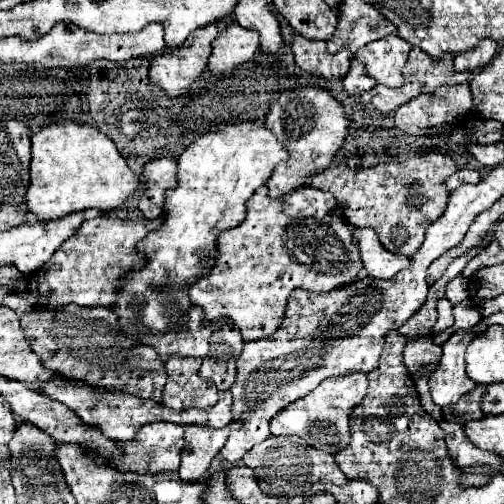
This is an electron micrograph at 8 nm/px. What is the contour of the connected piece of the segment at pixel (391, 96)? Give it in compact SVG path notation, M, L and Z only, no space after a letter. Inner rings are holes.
M406 83L400 89L390 89L390 87L382 87L376 85L372 91L372 105L382 111L382 113L392 113L396 111L396 107L416 99L418 95L422 95L422 85L420 83Z

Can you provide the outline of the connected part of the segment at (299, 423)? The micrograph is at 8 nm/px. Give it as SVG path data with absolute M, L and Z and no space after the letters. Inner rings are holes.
M352 371L348 375L324 379L310 395L278 411L276 417L272 417L270 421L270 431L274 435L298 435L302 439L308 439L310 447L318 447L334 455L348 441L350 409L362 401L362 395L366 395L366 387L368 387L368 379L362 371Z

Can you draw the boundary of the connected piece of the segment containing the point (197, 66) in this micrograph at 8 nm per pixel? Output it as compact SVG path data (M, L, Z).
M206 25L198 31L194 31L180 49L176 51L166 51L162 55L156 55L150 63L150 73L148 73L148 79L152 85L160 87L166 97L180 97L186 93L186 89L196 81L196 77L206 69L206 63L208 63L208 57L212 53L212 41L216 39L218 35L218 29L216 25Z

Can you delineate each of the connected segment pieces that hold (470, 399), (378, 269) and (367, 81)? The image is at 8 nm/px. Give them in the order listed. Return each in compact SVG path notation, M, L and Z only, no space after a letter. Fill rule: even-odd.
M478 385L474 391L466 393L458 403L450 405L450 407L444 407L444 419L446 421L456 421L460 425L464 425L466 421L470 419L480 419L484 413L480 409L480 399L484 395L484 387Z
M356 229L354 237L358 239L362 263L370 277L390 279L394 273L398 273L400 269L410 265L410 257L386 251L380 245L380 239L372 229Z
M354 61L352 67L350 67L350 71L348 71L348 75L344 77L342 85L344 85L346 95L352 97L352 95L360 95L360 93L364 93L364 91L370 91L376 83L374 83L374 79L370 79L370 77L366 75L362 63Z

